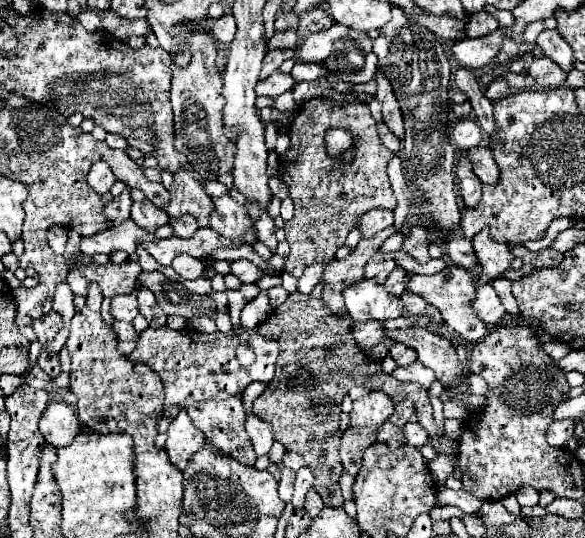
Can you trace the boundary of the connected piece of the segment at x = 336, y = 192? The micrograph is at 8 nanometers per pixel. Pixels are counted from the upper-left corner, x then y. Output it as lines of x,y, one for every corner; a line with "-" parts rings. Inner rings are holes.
310,99
308,103
296,107
294,113
296,117
288,131
290,149
286,151
286,155
280,157
278,177
288,185
296,209
294,217
284,223
286,239
290,243
290,255
284,265
284,271
294,277
300,277
308,265
316,261
334,259
336,249
344,245
350,229
366,211
374,207
394,209
396,197
386,171
388,161
394,157
394,153
378,137
376,121
368,104
354,101
346,107
336,109
334,105
328,105
320,99
-
328,127
350,127
352,135
358,137
358,151
354,161
340,171
336,169
338,159
328,157
324,149
324,131

